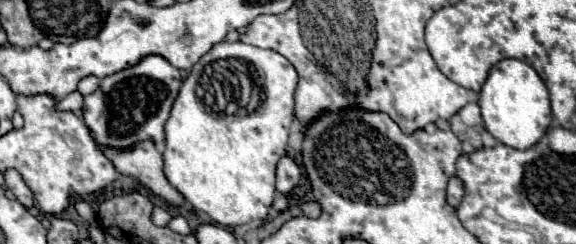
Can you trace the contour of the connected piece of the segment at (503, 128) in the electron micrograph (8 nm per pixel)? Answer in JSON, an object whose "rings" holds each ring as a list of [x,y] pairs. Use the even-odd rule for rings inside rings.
{"rings":[[[506,58],[494,64],[480,90],[478,104],[482,108],[482,120],[486,130],[500,144],[516,150],[528,150],[530,146],[534,146],[544,136],[546,128],[552,124],[552,110],[546,84],[538,76],[538,72],[522,60]]]}

